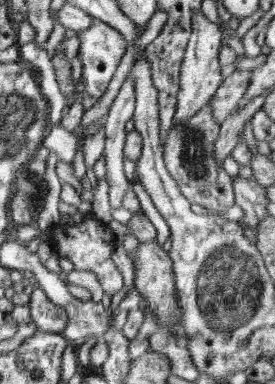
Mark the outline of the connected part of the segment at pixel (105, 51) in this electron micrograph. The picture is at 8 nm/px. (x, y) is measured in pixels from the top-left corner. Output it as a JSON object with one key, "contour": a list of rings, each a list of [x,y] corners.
{"contour":[[[93,18],[89,29],[79,31],[77,36],[81,40],[77,56],[83,64],[87,97],[100,98],[109,87],[128,43],[115,27],[97,18]]]}

